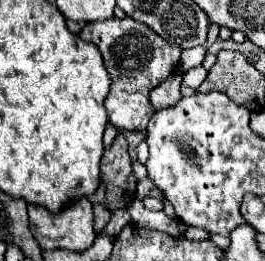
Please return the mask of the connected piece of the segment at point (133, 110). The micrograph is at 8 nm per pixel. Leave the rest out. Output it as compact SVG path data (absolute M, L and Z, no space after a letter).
M112 17L106 21L94 21L80 31L80 37L84 37L84 33L88 33L86 41L92 41L100 49L106 71L112 81L110 93L104 101L108 111L108 121L118 129L128 129L128 131L146 129L154 113L148 99L148 91L156 87L160 81L164 81L178 67L182 49L166 43L148 25L138 23L132 17L124 17L124 19Z

